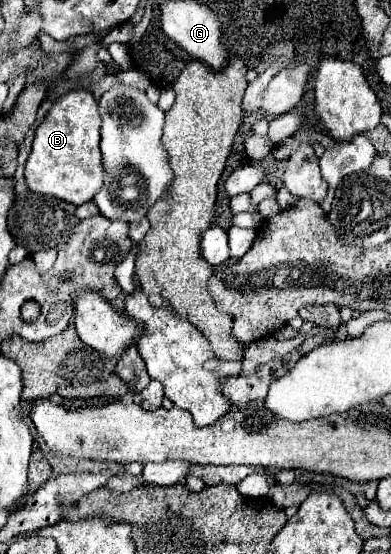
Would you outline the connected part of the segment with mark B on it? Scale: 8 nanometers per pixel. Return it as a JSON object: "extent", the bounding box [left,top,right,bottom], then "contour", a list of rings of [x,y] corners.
{"extent":[25,89,105,205],"contour":[[[87,89],[61,95],[35,131],[31,155],[25,165],[25,181],[33,193],[51,195],[73,205],[83,205],[99,193],[105,183],[105,167],[99,149],[101,115],[99,103]]]}

